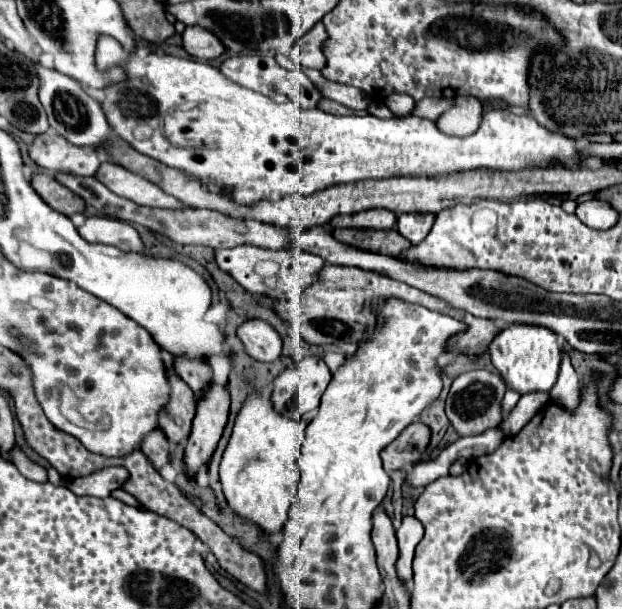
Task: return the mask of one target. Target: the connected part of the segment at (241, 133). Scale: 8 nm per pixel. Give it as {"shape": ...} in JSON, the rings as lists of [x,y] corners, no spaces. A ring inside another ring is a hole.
{"shape":[[[111,36],[99,38],[97,62],[97,66],[103,70],[125,62],[129,74],[127,82],[107,86],[101,92],[103,110],[113,132],[127,144],[131,144],[137,152],[143,152],[145,156],[151,156],[171,168],[183,170],[187,178],[199,180],[215,194],[231,192],[233,200],[241,206],[251,206],[259,200],[279,200],[281,196],[291,194],[307,196],[333,184],[357,180],[381,180],[395,176],[439,176],[475,168],[523,170],[527,166],[547,166],[553,160],[559,160],[571,168],[601,166],[599,158],[577,158],[577,140],[567,138],[559,132],[549,132],[547,128],[539,126],[531,116],[517,116],[505,110],[493,110],[483,114],[481,126],[475,134],[457,138],[443,134],[433,120],[417,116],[403,116],[391,120],[381,120],[369,114],[333,116],[319,108],[303,110],[293,102],[277,104],[259,92],[241,88],[207,62],[173,58],[165,54],[149,54],[145,60],[139,60],[135,52],[127,54],[125,48]],[[145,128],[151,128],[151,132],[147,132],[147,138],[139,136],[139,132]]]}

